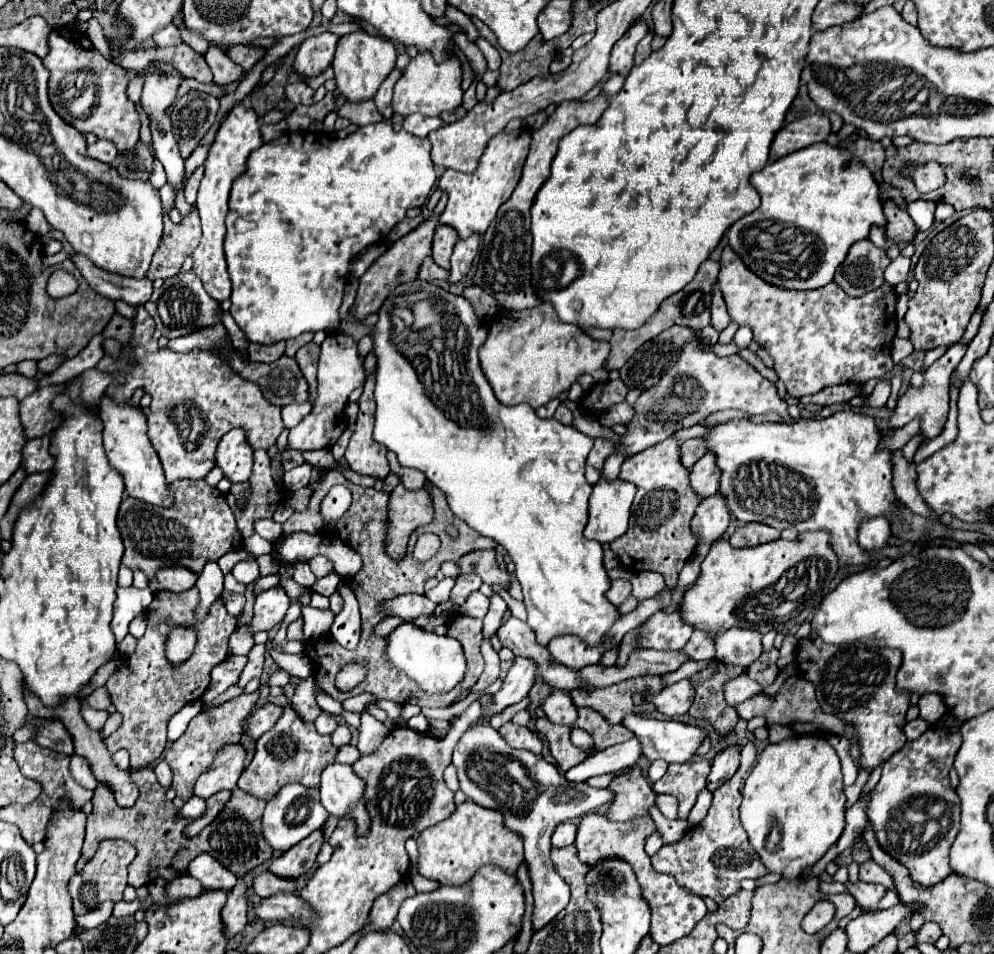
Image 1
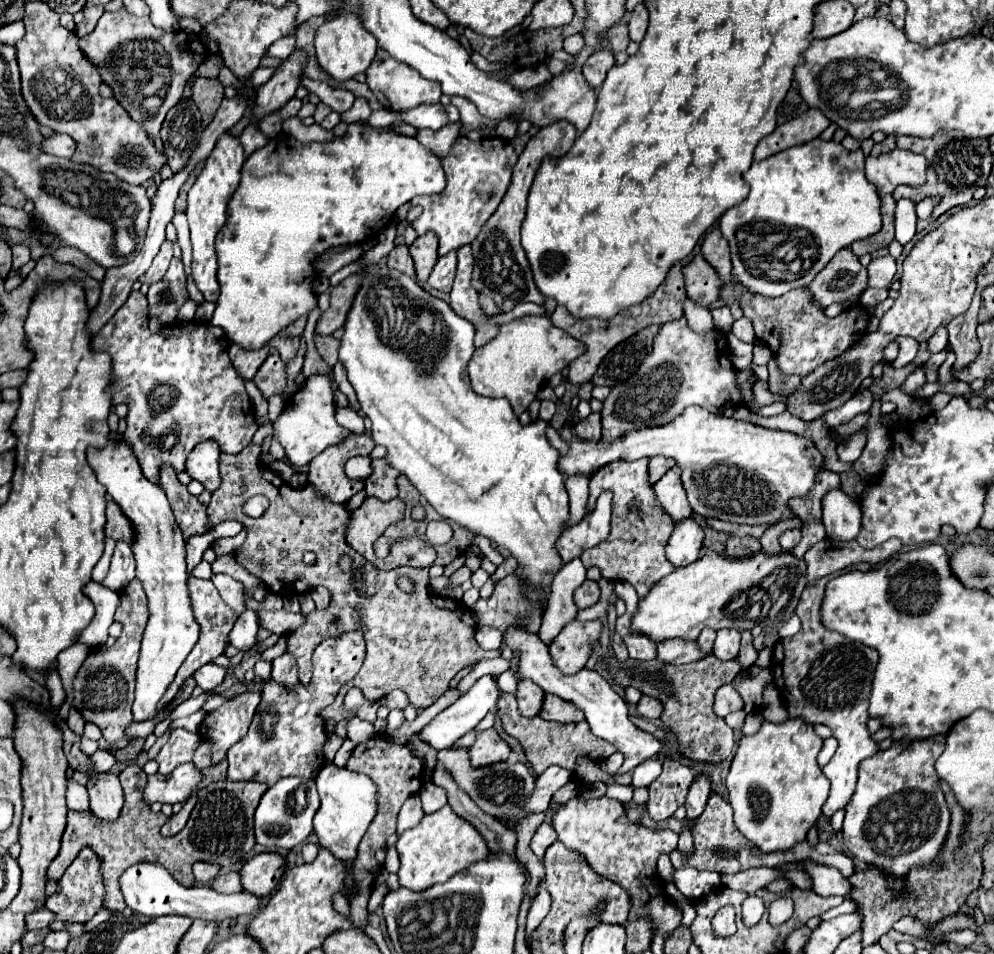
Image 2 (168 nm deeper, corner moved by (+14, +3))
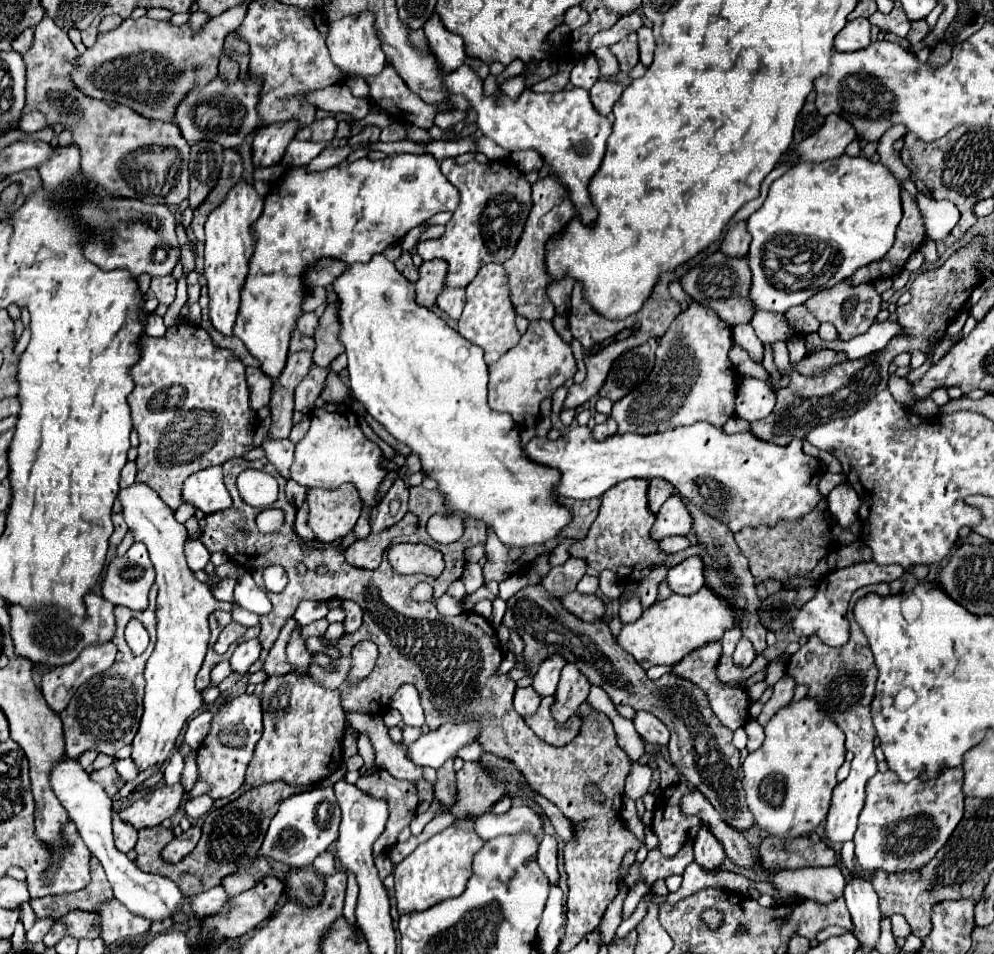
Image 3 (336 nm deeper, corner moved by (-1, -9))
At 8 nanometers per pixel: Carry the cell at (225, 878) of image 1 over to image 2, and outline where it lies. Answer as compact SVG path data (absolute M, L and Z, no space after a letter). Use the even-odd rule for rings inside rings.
M196 862L194 864L194 878L198 880L198 882L204 882L204 884L208 884L208 882L212 882L218 874L220 874L220 866L216 866L216 864L206 864L206 862Z

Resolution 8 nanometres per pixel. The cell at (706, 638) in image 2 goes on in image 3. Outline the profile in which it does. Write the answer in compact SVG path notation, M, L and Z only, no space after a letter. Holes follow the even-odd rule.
M735 626L735 628L731 628L731 630L725 632L725 636L721 640L721 646L723 646L723 654L725 656L731 656L733 654L739 638L741 638L741 628L739 626Z

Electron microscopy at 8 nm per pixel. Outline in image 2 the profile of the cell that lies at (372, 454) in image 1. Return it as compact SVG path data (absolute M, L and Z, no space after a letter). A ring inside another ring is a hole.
M350 434L346 442L324 450L308 464L308 484L312 484L320 496L334 500L334 504L344 504L364 488L364 482L348 480L344 474L346 460L352 456L368 456L374 446L368 434Z

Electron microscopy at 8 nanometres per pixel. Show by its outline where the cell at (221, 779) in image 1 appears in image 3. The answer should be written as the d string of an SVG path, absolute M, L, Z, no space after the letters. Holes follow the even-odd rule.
M179 782L175 786L155 788L147 796L135 800L129 808L121 810L121 818L131 822L137 830L145 826L157 826L179 810L183 796L185 788Z

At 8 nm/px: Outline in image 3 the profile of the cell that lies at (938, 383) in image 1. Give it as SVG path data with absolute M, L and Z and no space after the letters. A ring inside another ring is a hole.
M839 472L839 474L823 474L823 478L821 478L821 482L819 482L819 490L823 492L823 496L827 496L835 486L839 486L839 484L843 484L843 482L847 482L847 474L845 472Z

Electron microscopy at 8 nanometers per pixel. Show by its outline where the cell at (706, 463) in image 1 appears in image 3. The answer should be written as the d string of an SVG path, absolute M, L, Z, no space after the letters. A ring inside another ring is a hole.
M673 494L657 512L657 520L651 528L651 536L655 540L663 540L667 536L687 536L693 532L693 516L687 510L683 498L679 494Z

